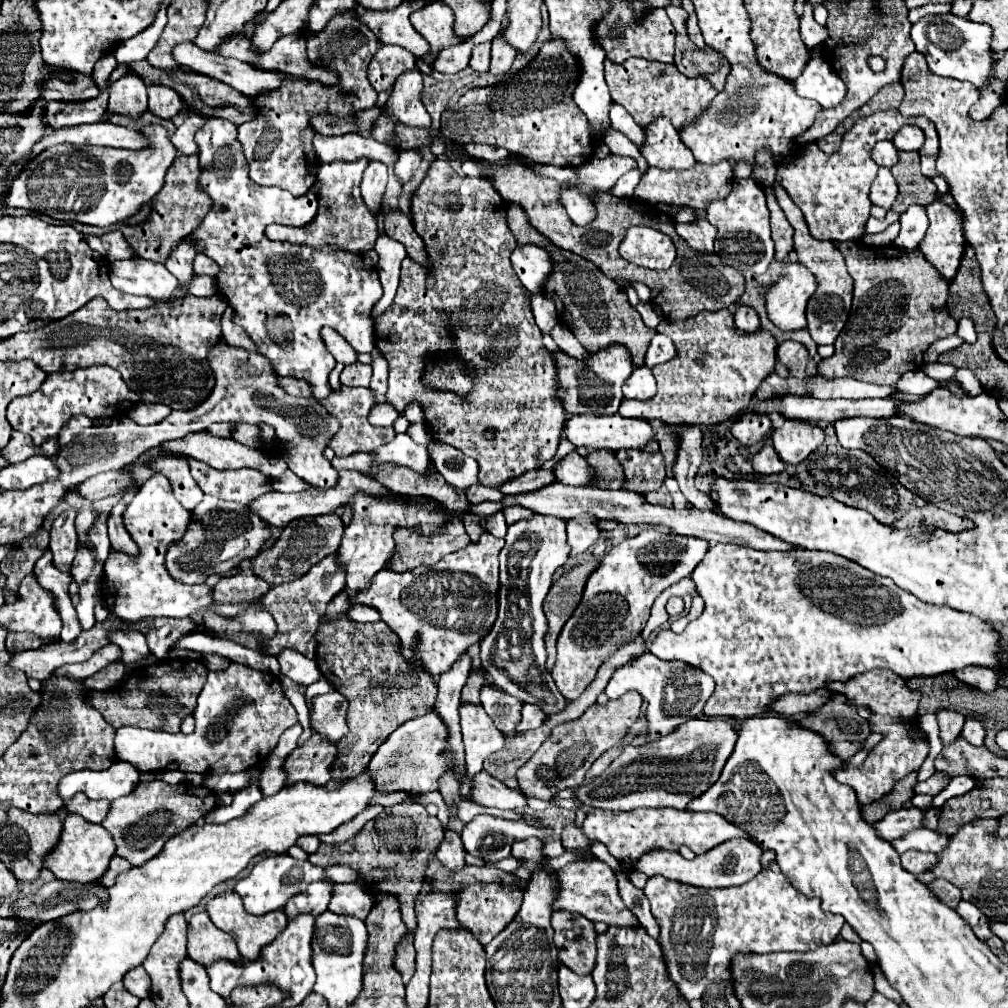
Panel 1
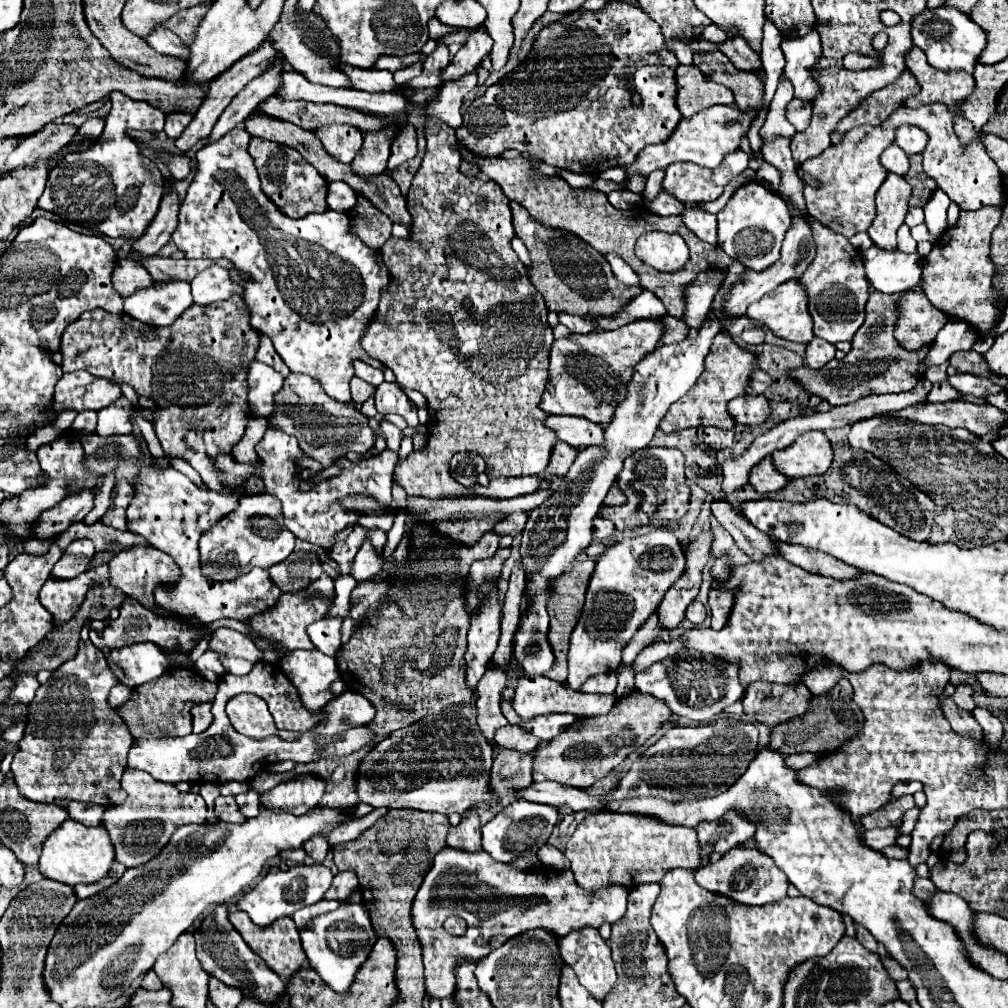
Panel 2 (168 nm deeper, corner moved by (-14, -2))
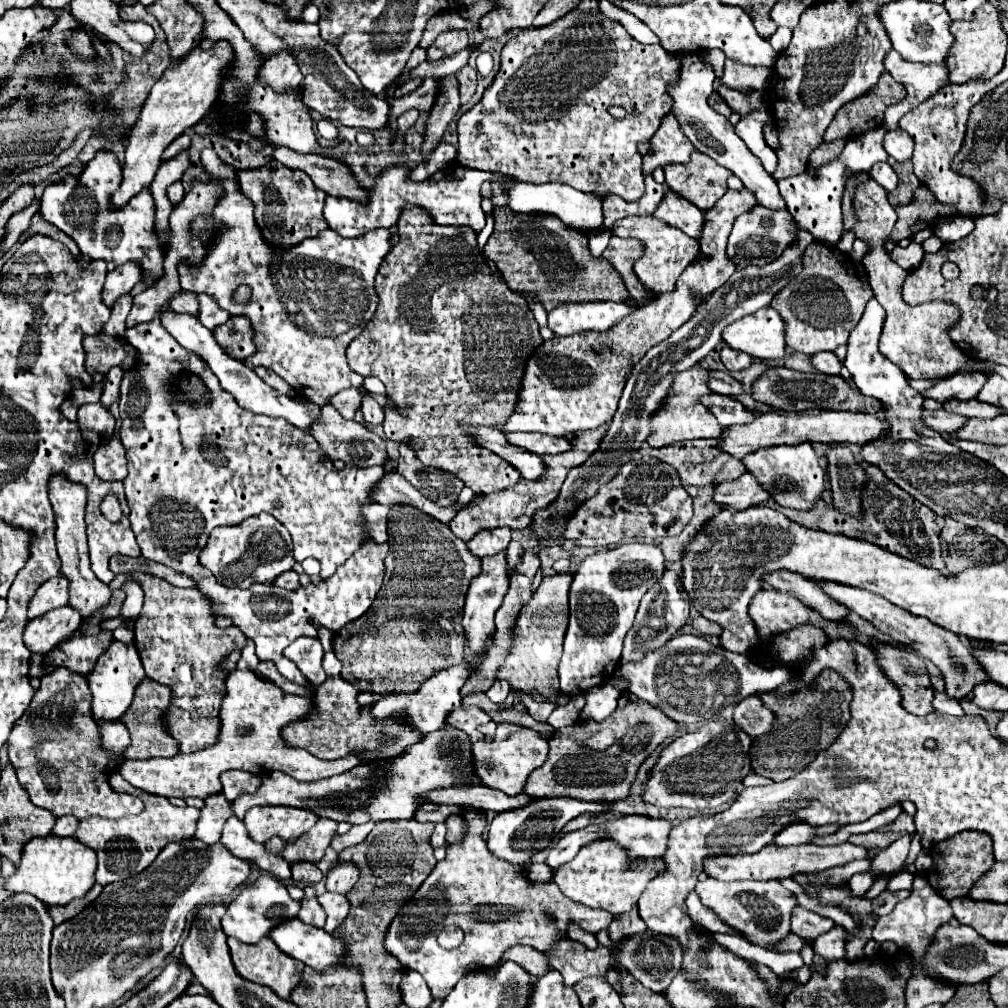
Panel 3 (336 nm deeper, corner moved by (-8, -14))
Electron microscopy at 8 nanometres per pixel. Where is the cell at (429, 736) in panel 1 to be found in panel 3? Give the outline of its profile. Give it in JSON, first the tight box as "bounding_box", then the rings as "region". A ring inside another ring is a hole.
{"bounding_box":[234,728,472,824],"region":[[[440,728],[438,732],[426,734],[418,744],[410,746],[402,756],[394,760],[382,760],[372,762],[364,766],[354,766],[350,772],[330,776],[326,780],[318,782],[298,782],[292,776],[286,776],[282,772],[270,772],[262,776],[262,786],[254,794],[246,794],[236,798],[234,812],[242,820],[244,814],[252,806],[292,806],[292,808],[304,808],[314,812],[318,818],[328,818],[334,822],[350,822],[350,824],[366,824],[366,822],[380,822],[380,820],[406,820],[406,800],[420,800],[418,794],[432,790],[432,788],[444,788],[452,784],[468,784],[472,780],[472,744],[468,736],[462,736],[462,732],[454,732],[454,728]]]}

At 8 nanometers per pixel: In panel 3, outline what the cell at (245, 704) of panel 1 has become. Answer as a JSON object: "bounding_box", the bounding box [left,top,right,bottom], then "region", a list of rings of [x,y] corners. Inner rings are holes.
{"bounding_box":[120,670,358,798],"region":[[[234,670],[226,682],[226,688],[228,694],[226,700],[222,700],[222,728],[218,744],[204,748],[196,754],[176,754],[172,758],[150,760],[126,760],[120,768],[122,778],[142,792],[164,798],[206,798],[222,792],[220,774],[226,770],[244,770],[258,776],[280,770],[296,780],[312,782],[348,772],[358,764],[358,756],[344,756],[340,760],[318,760],[316,756],[310,756],[310,752],[286,748],[286,744],[282,744],[280,730],[286,724],[290,724],[290,720],[298,720],[302,712],[310,712],[310,698],[286,694],[278,686],[256,676],[250,670]]]}

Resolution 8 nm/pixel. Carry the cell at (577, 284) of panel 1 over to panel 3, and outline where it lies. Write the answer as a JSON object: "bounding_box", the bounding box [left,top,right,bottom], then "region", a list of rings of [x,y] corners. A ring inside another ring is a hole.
{"bounding_box":[484,208,628,310],"region":[[[510,208],[494,210],[496,224],[490,240],[484,246],[484,252],[490,260],[494,260],[512,290],[536,294],[546,310],[556,308],[562,300],[626,300],[628,290],[622,276],[604,256],[592,256],[588,248],[588,236],[584,232],[568,228],[558,216],[546,214],[544,220],[534,216],[542,214],[518,214]]]}

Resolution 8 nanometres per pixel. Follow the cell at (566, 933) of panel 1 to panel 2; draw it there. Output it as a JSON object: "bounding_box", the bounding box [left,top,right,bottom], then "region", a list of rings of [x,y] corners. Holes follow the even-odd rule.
{"bounding_box":[560,928,616,1000],"region":[[[596,928],[572,930],[568,936],[560,938],[560,956],[564,958],[566,964],[570,964],[574,968],[580,984],[598,1000],[602,1000],[612,990],[612,984],[616,982],[616,970],[614,970],[614,962],[610,958],[610,946]]]}

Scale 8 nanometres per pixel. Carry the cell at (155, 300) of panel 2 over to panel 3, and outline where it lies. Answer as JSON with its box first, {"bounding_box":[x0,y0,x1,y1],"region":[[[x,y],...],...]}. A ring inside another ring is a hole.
{"bounding_box":[162,310,320,432],"region":[[[164,310],[162,312],[162,324],[164,328],[168,328],[168,332],[178,340],[178,344],[182,348],[186,348],[188,352],[196,352],[204,362],[206,366],[214,372],[214,376],[220,380],[222,388],[226,392],[230,392],[238,404],[254,414],[264,414],[264,416],[272,416],[272,418],[284,418],[288,424],[292,424],[294,428],[302,430],[302,432],[308,432],[312,428],[312,424],[320,418],[320,406],[302,398],[290,398],[290,396],[282,396],[278,392],[274,392],[274,388],[270,388],[264,380],[260,380],[256,376],[256,372],[252,368],[248,368],[244,362],[240,360],[234,360],[230,358],[220,346],[218,342],[214,340],[212,332],[208,328],[202,328],[200,320],[194,318],[194,316],[186,316],[186,314],[176,314],[172,310]]]}

